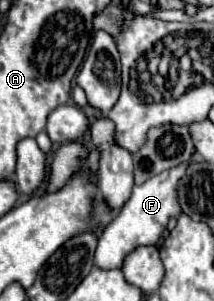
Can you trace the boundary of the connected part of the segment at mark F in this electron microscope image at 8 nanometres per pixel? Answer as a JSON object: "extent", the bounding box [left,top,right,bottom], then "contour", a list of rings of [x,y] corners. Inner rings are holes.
{"extent":[94,163,190,269],"contour":[[[182,163],[182,167],[162,171],[154,177],[150,177],[148,181],[144,181],[142,185],[134,185],[130,199],[124,203],[120,213],[100,235],[100,243],[98,243],[96,259],[94,259],[94,263],[98,267],[102,267],[102,269],[122,267],[124,257],[132,249],[136,249],[140,245],[156,245],[160,241],[170,217],[176,217],[182,213],[182,209],[178,207],[178,183],[180,183],[182,175],[186,173],[186,167],[190,167],[190,163]]]}

